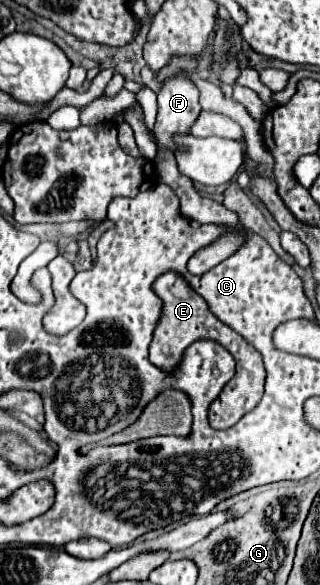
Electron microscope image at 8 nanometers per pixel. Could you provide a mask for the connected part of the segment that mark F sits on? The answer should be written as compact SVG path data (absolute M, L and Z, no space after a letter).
M179 74L163 84L157 93L157 105L157 122L153 128L157 148L177 154L179 146L173 142L173 136L189 134L195 124L201 112L199 92L185 74Z

